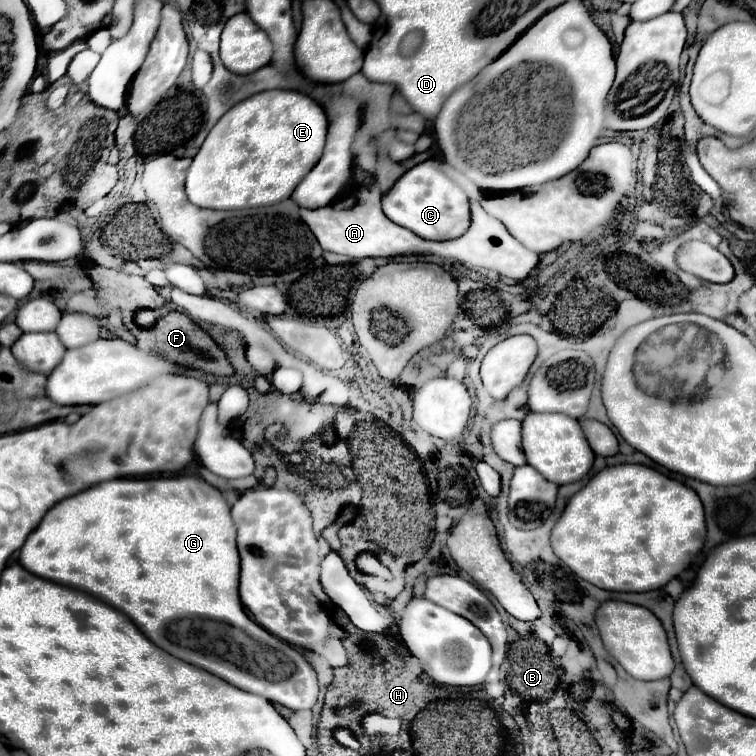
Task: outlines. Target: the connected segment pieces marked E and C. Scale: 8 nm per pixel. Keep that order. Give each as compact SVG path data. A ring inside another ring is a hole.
M267 90L235 104L213 126L187 172L187 196L199 208L241 210L287 200L319 162L327 136L327 114L309 96Z
M431 160L417 164L393 184L393 188L383 196L383 210L395 224L417 236L425 236L427 240L451 240L461 236L467 230L467 224L471 224L467 194L439 172Z

